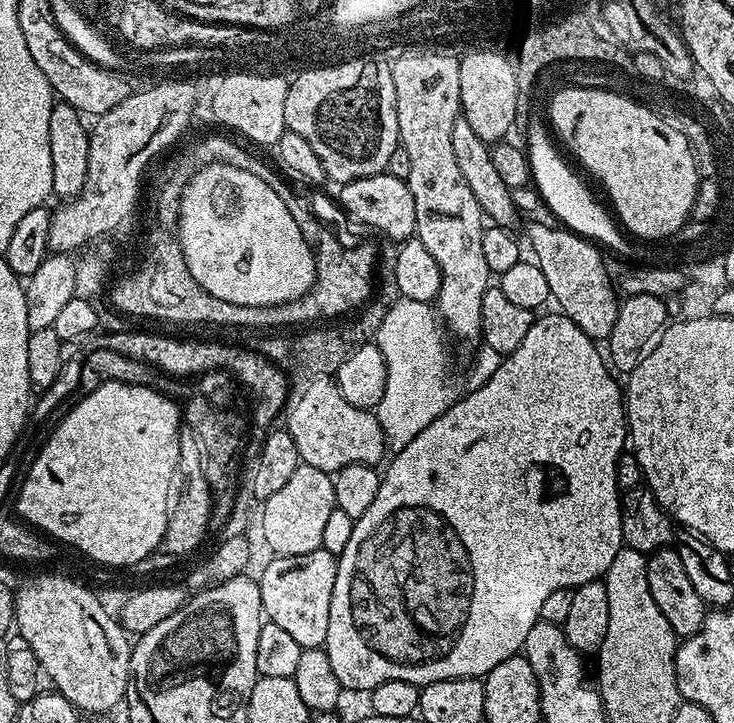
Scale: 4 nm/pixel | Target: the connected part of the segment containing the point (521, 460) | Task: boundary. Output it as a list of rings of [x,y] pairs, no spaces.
[[[555,315],[533,319],[526,338],[522,338],[522,346],[501,359],[498,370],[490,374],[486,383],[475,385],[469,396],[461,395],[443,414],[434,418],[422,434],[406,442],[406,446],[393,455],[396,457],[392,461],[387,461],[388,469],[383,469],[374,503],[362,518],[355,520],[354,534],[350,534],[346,550],[342,550],[336,561],[334,598],[330,598],[330,626],[326,626],[322,647],[330,658],[330,666],[341,689],[368,694],[382,682],[391,680],[423,686],[429,680],[487,676],[498,662],[506,662],[506,658],[523,649],[526,634],[530,634],[540,619],[544,599],[559,588],[575,590],[586,582],[601,579],[610,562],[614,562],[614,554],[624,547],[616,463],[620,461],[629,439],[626,396],[621,381],[619,384],[615,380],[613,369],[606,363],[605,353],[596,349],[599,348],[597,341],[578,330],[568,316]]]

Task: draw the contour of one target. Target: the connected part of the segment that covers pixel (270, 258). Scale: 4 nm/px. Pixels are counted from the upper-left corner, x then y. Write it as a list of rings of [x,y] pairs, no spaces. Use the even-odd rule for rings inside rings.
[[[214,163],[206,164],[204,168],[199,169],[194,174],[192,180],[186,185],[180,200],[180,218],[178,221],[178,235],[182,254],[186,258],[186,266],[190,266],[190,274],[194,274],[194,282],[202,290],[214,294],[214,298],[222,298],[222,302],[230,302],[238,306],[250,306],[251,308],[270,308],[277,304],[289,304],[292,300],[301,300],[301,298],[312,288],[312,283],[316,280],[316,256],[306,238],[302,238],[302,230],[294,222],[293,215],[286,208],[282,198],[270,187],[262,182],[256,174],[250,174],[248,170],[238,169],[236,166]]]

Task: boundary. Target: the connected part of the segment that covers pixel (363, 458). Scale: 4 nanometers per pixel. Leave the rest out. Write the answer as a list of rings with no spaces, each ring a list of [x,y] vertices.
[[[335,379],[314,380],[301,392],[304,393],[297,400],[295,397],[287,409],[286,427],[290,438],[294,438],[294,443],[298,445],[298,454],[303,463],[335,474],[351,464],[376,466],[380,459],[385,459],[384,431],[375,411],[350,406],[350,402],[342,398]]]

